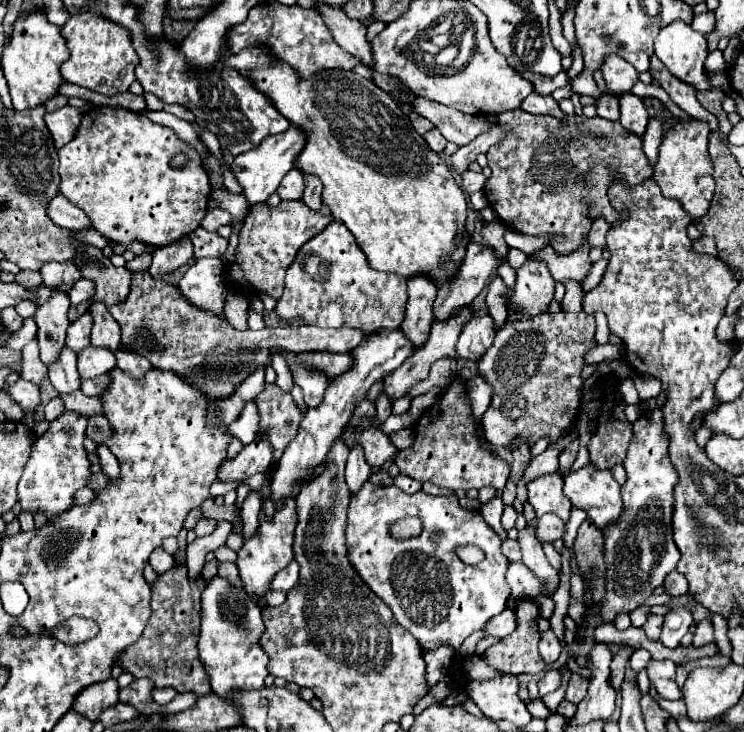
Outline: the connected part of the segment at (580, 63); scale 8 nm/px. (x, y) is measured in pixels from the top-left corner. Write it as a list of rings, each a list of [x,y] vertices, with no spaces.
[[[576,42],[575,47],[572,48],[573,63],[571,68],[567,71],[567,75],[571,79],[577,77],[584,70],[584,61],[581,53],[581,48]]]

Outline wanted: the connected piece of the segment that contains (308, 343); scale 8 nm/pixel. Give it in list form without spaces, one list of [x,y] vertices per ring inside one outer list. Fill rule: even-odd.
[[[148,272],[134,274],[132,292],[128,294],[126,302],[110,306],[110,314],[122,328],[122,346],[126,350],[144,354],[152,366],[176,372],[212,398],[234,394],[234,390],[256,368],[266,366],[272,346],[284,346],[294,354],[312,350],[348,352],[354,350],[364,338],[368,338],[368,334],[352,328],[334,330],[318,326],[284,326],[264,328],[258,332],[240,332],[224,318],[196,310],[196,306],[180,298],[176,286],[170,286],[160,278],[152,278]]]

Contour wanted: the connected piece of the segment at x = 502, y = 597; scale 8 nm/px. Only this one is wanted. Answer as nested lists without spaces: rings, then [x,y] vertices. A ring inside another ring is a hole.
[[[366,482],[362,490],[352,496],[348,508],[348,528],[346,528],[346,546],[348,558],[362,580],[370,586],[370,590],[384,600],[394,612],[394,618],[400,626],[404,626],[418,642],[424,652],[436,650],[440,646],[454,648],[454,664],[462,662],[460,646],[462,642],[476,630],[484,630],[486,622],[500,614],[506,608],[506,600],[510,596],[510,586],[506,582],[508,558],[502,554],[502,542],[494,534],[494,530],[484,522],[478,510],[466,510],[458,504],[458,498],[452,496],[432,496],[426,492],[406,494],[396,486],[374,486]],[[404,516],[418,516],[422,520],[422,534],[420,538],[410,540],[396,540],[390,536],[390,524],[404,518]],[[462,544],[474,544],[484,550],[486,558],[478,566],[466,566],[460,558],[456,558],[454,548]]]

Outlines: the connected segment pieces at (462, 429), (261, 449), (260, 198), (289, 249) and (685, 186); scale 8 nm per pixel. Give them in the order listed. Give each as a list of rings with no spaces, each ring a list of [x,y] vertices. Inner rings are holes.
[[[458,378],[452,382],[446,392],[440,396],[440,400],[420,416],[416,428],[414,428],[414,444],[406,450],[398,452],[396,464],[404,476],[410,476],[418,482],[434,482],[436,486],[442,488],[484,488],[492,486],[496,490],[504,490],[510,466],[508,462],[496,458],[490,450],[482,450],[476,438],[476,426],[478,422],[474,420],[470,406],[468,406],[468,396],[466,396],[466,382]]]
[[[258,440],[258,442],[246,444],[244,450],[232,462],[222,462],[222,466],[218,468],[218,478],[242,482],[252,474],[266,472],[272,462],[274,462],[272,444],[266,440]]]
[[[290,126],[284,134],[274,134],[272,138],[264,138],[264,142],[260,142],[260,146],[256,146],[256,150],[248,150],[248,154],[240,154],[234,162],[232,162],[232,172],[236,176],[236,180],[242,186],[242,194],[246,196],[246,200],[250,204],[258,204],[264,202],[270,194],[276,192],[276,188],[280,186],[280,180],[286,176],[288,170],[294,168],[296,162],[296,154],[300,154],[300,148],[304,148],[304,130],[300,130],[298,126]]]
[[[282,200],[276,208],[270,208],[266,204],[252,206],[240,232],[236,262],[226,270],[236,284],[252,290],[262,290],[278,300],[284,288],[284,274],[294,262],[300,246],[320,234],[332,220],[332,216],[308,210],[302,200]]]
[[[700,120],[674,122],[662,138],[662,144],[658,150],[658,162],[652,174],[662,194],[666,198],[680,200],[684,210],[692,218],[704,216],[708,212],[708,206],[714,194],[714,176],[712,176],[714,168],[708,154],[708,136],[710,136],[710,128],[706,122],[700,122]]]

